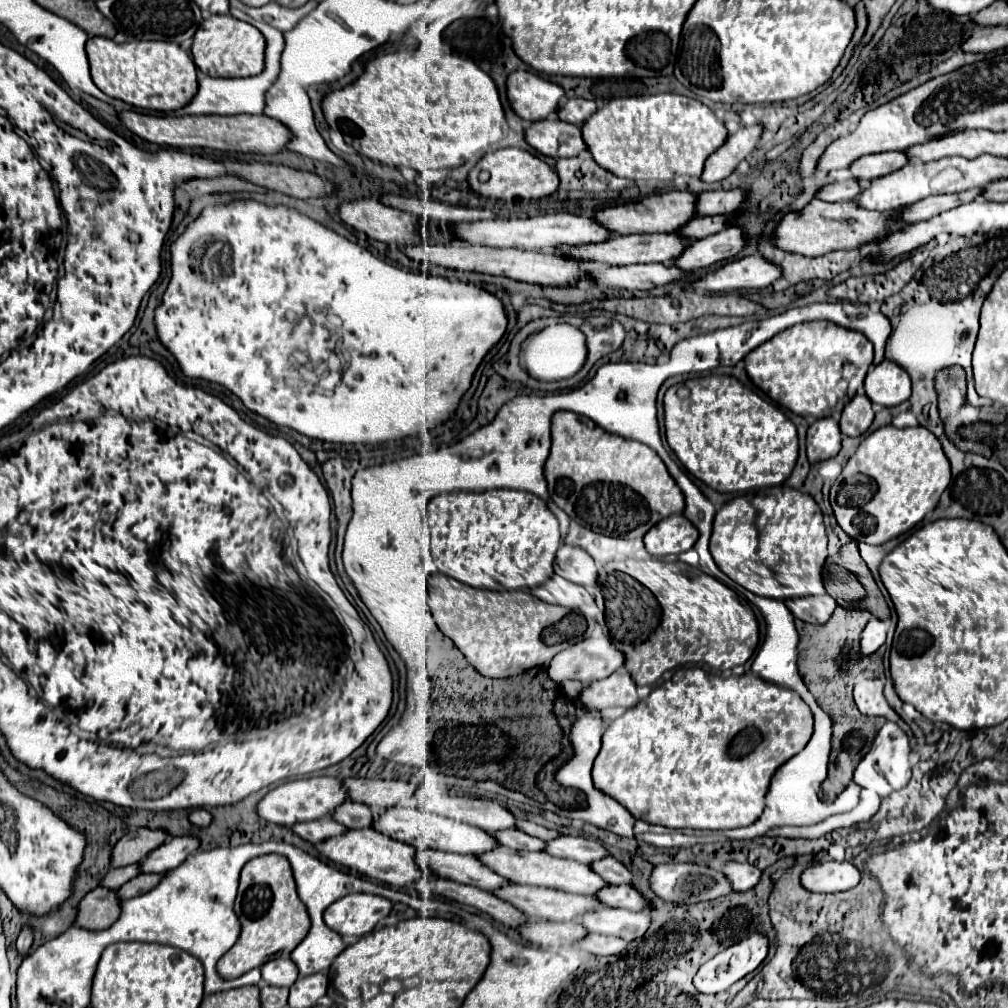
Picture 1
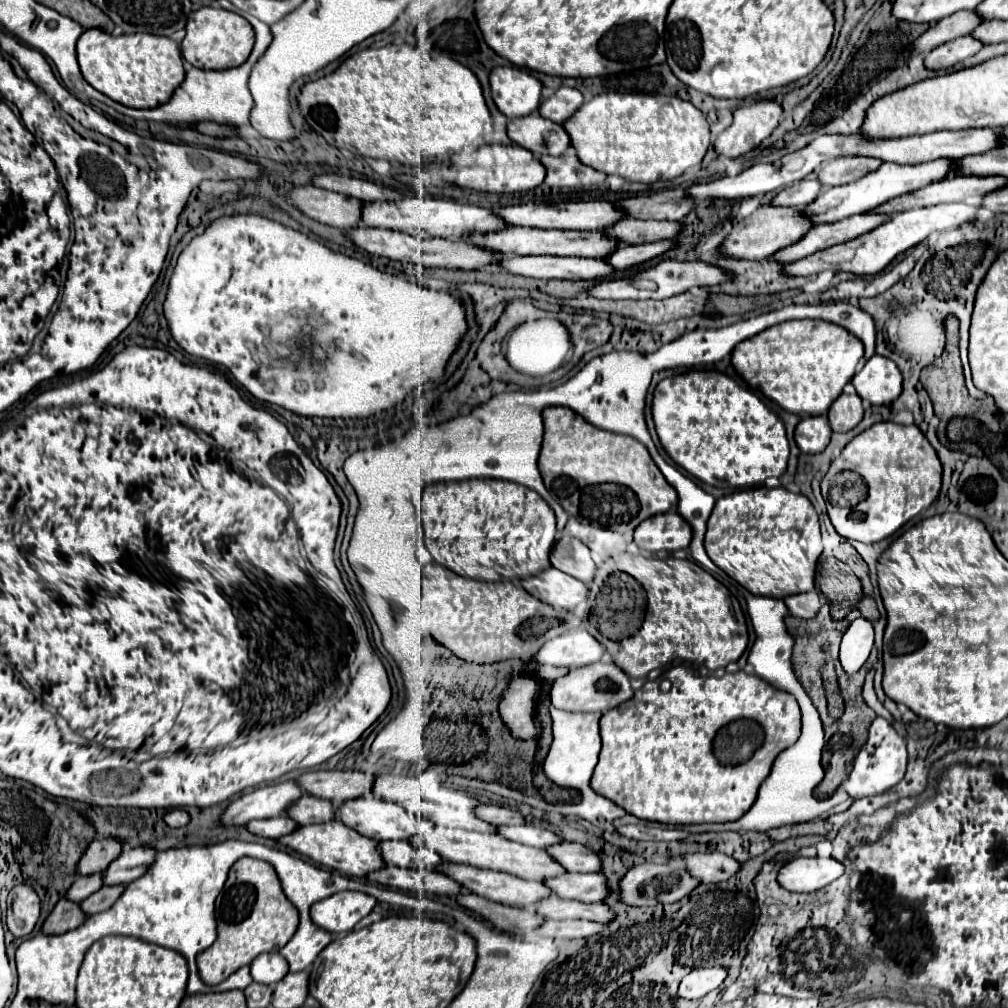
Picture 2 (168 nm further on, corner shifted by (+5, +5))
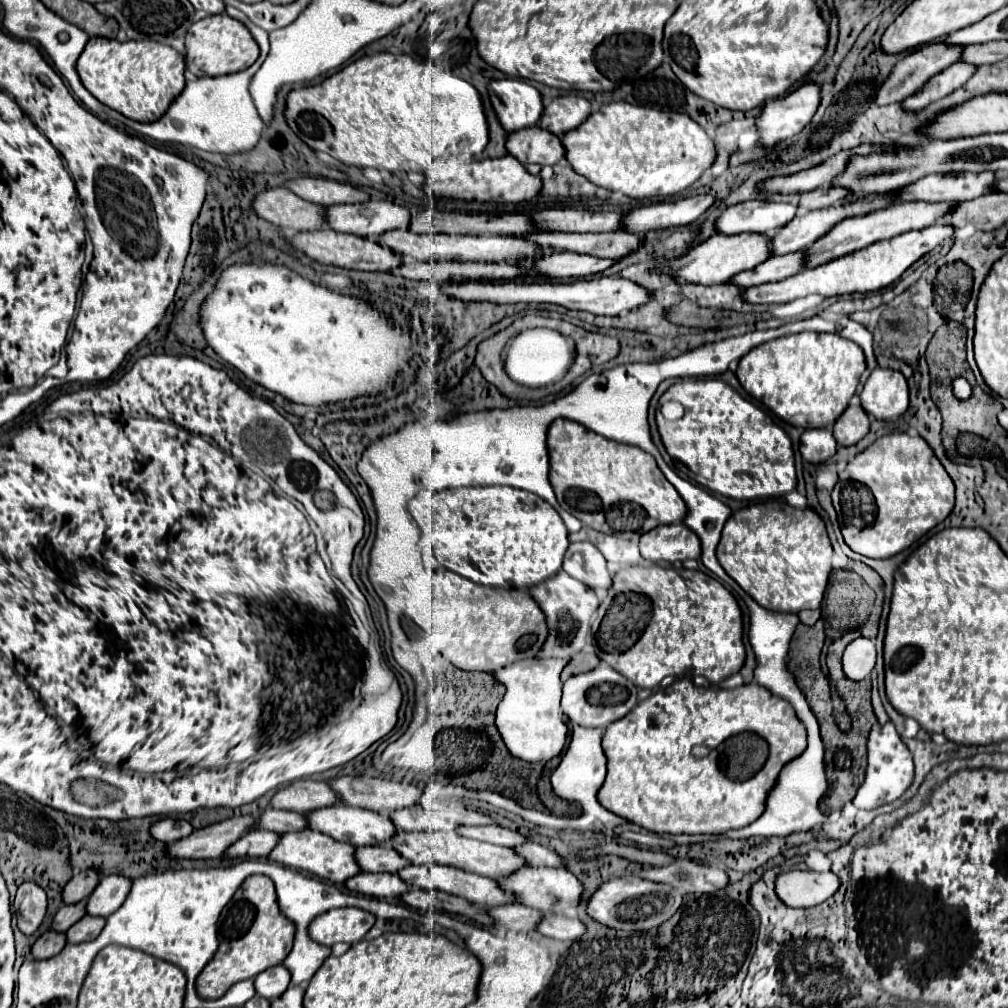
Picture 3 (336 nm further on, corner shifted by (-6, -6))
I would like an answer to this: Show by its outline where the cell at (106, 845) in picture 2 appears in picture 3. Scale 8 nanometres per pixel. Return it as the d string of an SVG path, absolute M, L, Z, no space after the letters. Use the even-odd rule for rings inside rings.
M95 869L75 873L71 881L63 887L63 903L73 905L87 899L97 883L99 883L99 873L95 873Z

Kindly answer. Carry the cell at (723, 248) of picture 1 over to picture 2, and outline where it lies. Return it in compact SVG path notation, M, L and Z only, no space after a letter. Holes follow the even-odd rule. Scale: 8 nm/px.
M660 240L660 242L650 242L650 244L638 244L638 246L630 246L630 244L622 244L612 256L608 256L606 260L616 266L618 270L624 268L632 268L638 264L644 264L648 260L654 260L658 256L662 256L664 252L676 248L674 240Z

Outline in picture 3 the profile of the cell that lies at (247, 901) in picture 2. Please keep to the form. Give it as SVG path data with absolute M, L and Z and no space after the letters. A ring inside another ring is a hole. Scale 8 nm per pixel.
M265 875L247 877L233 895L233 899L221 911L219 949L197 977L195 983L197 995L203 999L219 999L237 981L251 979L265 971L267 967L283 963L283 959L291 951L293 935L295 935L293 923L279 911L273 881Z

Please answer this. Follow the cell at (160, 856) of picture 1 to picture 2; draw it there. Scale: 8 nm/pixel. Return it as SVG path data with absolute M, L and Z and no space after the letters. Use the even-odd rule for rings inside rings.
M126 848L122 850L122 854L108 866L106 874L104 874L104 884L112 886L112 884L130 884L136 878L144 876L144 872L148 872L148 866L152 866L152 862L156 860L158 850L156 848Z

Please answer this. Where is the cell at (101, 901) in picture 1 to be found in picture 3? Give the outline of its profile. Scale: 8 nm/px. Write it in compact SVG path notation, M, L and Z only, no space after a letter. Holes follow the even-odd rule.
M47 931L43 933L31 947L31 955L33 959L49 959L55 957L57 953L63 951L65 947L65 933L55 933L55 931Z

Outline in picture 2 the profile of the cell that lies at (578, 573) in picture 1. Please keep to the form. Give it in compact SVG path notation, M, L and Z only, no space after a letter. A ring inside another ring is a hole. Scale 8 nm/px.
M562 536L550 554L550 564L582 582L592 582L594 578L594 562L590 558L588 546L584 546L580 540Z

